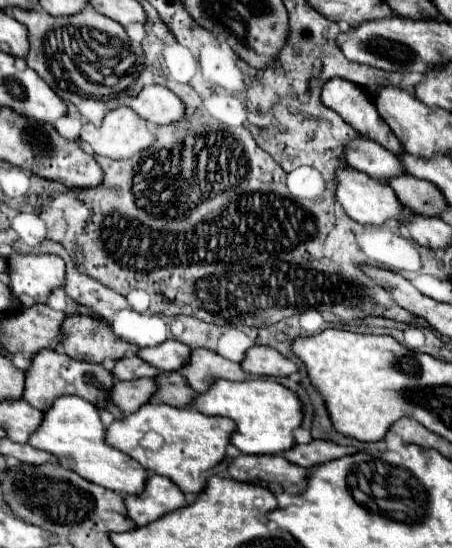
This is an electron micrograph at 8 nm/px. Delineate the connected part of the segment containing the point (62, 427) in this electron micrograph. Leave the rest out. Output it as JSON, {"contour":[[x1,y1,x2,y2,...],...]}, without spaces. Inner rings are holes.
{"contour":[[66,395,66,397,56,399,56,403,44,413,44,423,30,437,30,445,52,453,62,465,70,467,80,477,100,487,118,491,122,495,140,495,144,491,148,471,130,455,122,453,120,449,110,447,104,441,104,435,106,435,106,429,104,429,98,409,86,399]]}

